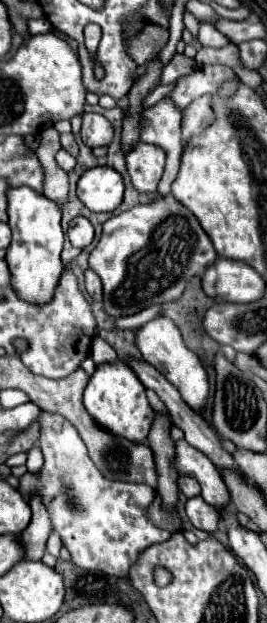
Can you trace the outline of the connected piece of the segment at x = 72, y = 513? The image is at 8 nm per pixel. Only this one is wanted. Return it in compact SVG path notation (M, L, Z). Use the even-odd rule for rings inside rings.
M41 413L43 467L39 481L21 481L19 493L37 493L49 511L53 531L59 533L63 547L69 549L71 561L87 571L105 571L113 577L127 577L129 569L137 563L139 555L153 543L163 543L171 537L169 531L157 527L149 519L149 505L155 491L149 485L133 485L125 481L111 481L93 465L85 443L79 439L77 429L61 415Z

